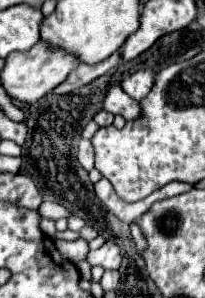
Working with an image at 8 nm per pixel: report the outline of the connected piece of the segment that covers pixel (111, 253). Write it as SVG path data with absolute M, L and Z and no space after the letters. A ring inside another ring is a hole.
M106 241L100 249L90 251L88 257L86 257L86 261L88 261L92 267L94 267L94 265L100 265L100 267L104 267L106 271L108 271L108 269L118 269L118 267L120 267L120 259L122 259L120 247L118 247L114 241Z

